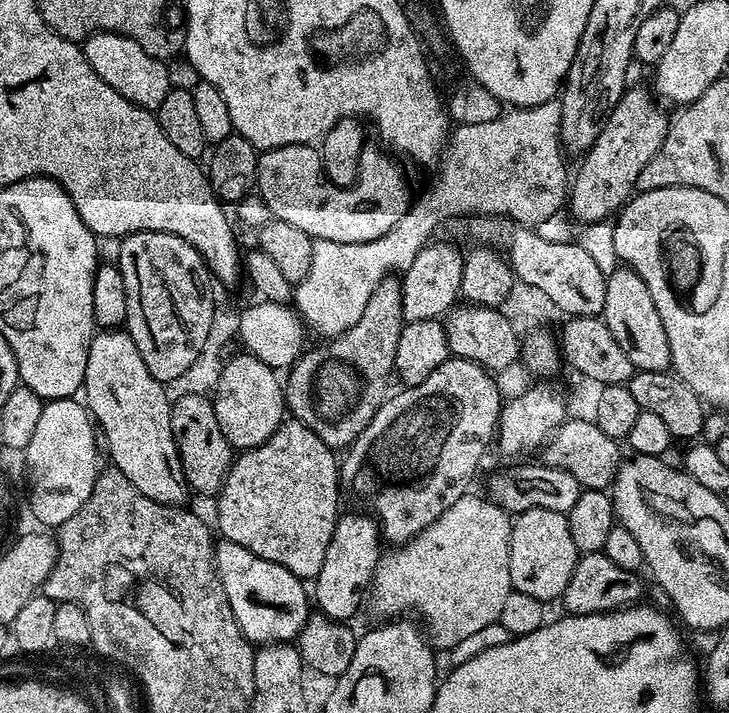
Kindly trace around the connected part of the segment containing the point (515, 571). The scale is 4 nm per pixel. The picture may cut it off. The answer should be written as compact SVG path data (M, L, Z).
M531 508L513 519L510 534L510 582L515 591L543 602L559 601L582 553L570 534L567 515L545 508Z

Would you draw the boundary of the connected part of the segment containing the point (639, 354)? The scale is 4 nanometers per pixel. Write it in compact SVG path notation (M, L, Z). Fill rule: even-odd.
M617 266L613 272L607 273L606 302L602 319L610 334L614 334L614 342L622 346L622 354L630 358L633 369L641 372L663 372L671 365L670 346L666 342L666 330L662 330L662 318L658 318L654 298L650 298L650 290L646 290L646 282L642 282L642 278L633 268Z

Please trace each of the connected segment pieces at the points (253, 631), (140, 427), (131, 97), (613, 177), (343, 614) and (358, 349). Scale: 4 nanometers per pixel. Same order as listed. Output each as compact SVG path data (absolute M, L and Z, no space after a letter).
M220 538L215 546L216 573L245 640L253 646L295 641L310 615L310 592L304 589L305 581L278 566L278 562L258 558L258 554L246 550L246 546L238 546L238 542Z
M100 330L93 335L82 396L93 421L98 425L103 443L104 440L108 443L108 452L112 455L111 463L118 470L122 470L122 474L126 474L132 485L142 490L142 494L146 494L146 498L159 504L180 506L185 503L184 499L190 496L190 489L184 477L174 434L170 430L172 400L168 391L165 385L154 378L154 374L150 374L150 370L146 370L146 362L142 362L142 354L138 354L138 346L134 346L134 338L130 338L128 331Z
M96 32L83 41L82 47L86 62L90 62L94 74L98 74L106 86L118 90L122 98L149 110L159 108L162 98L166 98L169 90L168 65L165 61L146 54L138 42L119 36L116 32Z
M629 87L624 97L612 107L596 140L583 153L584 161L571 177L570 195L566 200L567 207L572 207L573 218L581 220L581 225L608 220L633 195L638 174L642 174L646 162L658 154L670 120L652 105L650 92L649 96L644 88Z
M345 511L339 517L334 526L334 534L330 538L330 546L326 546L326 558L322 558L322 570L314 577L316 592L314 588L314 604L316 604L323 615L332 620L341 622L351 621L351 616L360 608L360 603L365 603L366 593L369 591L372 575L376 572L376 563L379 562L382 555L382 537L380 535L380 526L371 515L360 512Z
M395 275L378 282L374 294L370 294L370 302L366 302L366 310L362 310L362 318L358 318L358 322L354 322L354 326L347 328L341 336L331 337L327 342L322 342L326 344L320 344L317 348L309 347L292 365L287 373L288 380L286 376L283 381L287 411L307 428L314 430L314 434L318 434L318 438L322 438L330 449L344 450L354 443L389 395L388 375L393 375L398 338L406 323L402 314L403 293L404 285Z

